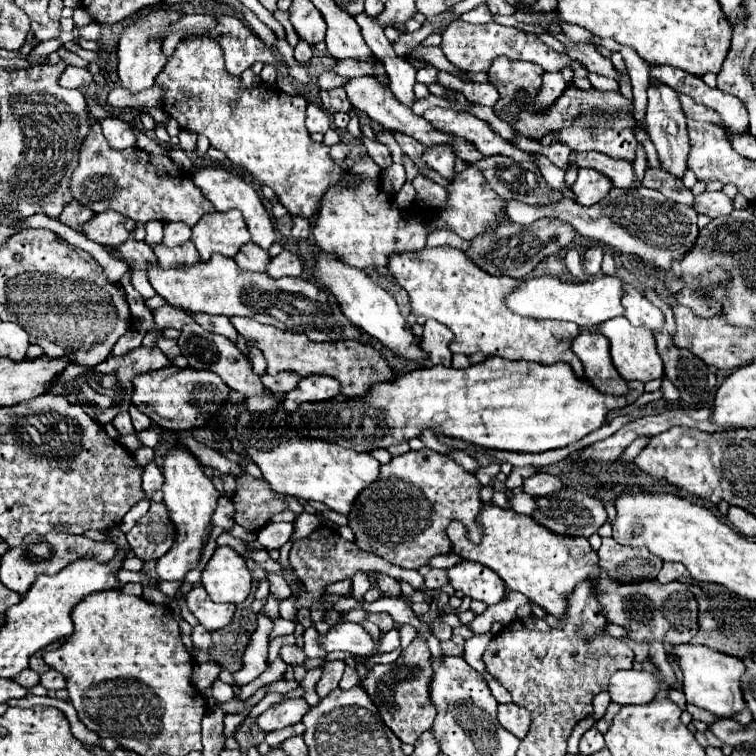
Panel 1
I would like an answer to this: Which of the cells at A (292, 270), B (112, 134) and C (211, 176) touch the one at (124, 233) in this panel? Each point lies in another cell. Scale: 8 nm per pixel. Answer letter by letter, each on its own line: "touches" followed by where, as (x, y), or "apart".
A: apart
B: apart
C: apart

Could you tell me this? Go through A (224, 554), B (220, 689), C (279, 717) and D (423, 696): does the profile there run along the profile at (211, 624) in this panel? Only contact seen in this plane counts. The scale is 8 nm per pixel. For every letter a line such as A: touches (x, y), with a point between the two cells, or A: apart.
A: touches (221, 602)
B: apart
C: apart
D: apart

